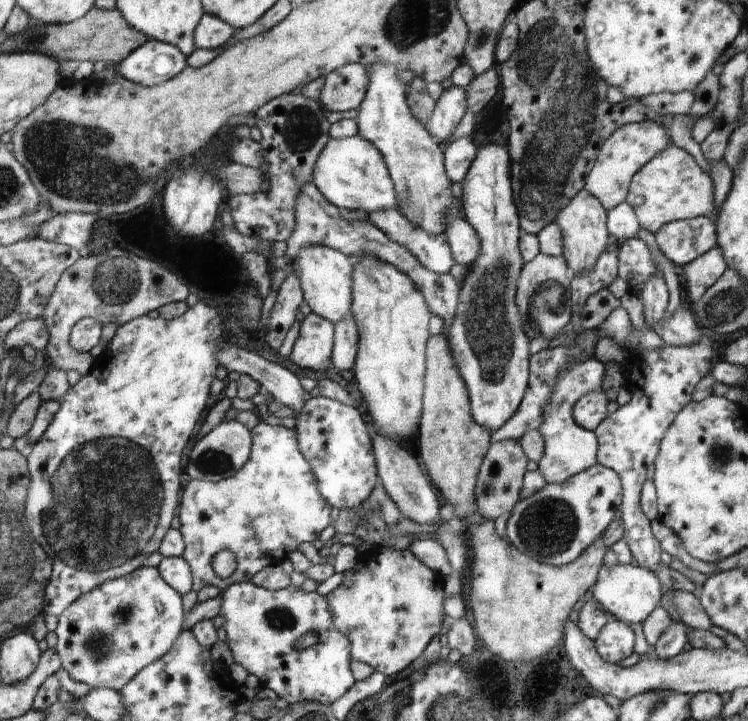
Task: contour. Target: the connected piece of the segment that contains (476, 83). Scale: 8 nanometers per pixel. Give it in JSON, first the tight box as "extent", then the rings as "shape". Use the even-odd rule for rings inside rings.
{"extent":[465,68,500,115],"shape":[[[489,68],[480,76],[475,76],[465,87],[468,112],[477,115],[496,95],[500,85],[499,74],[494,68]]]}

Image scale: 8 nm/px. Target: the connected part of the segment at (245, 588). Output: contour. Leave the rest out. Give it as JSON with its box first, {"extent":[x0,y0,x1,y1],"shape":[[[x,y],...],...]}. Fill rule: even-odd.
{"extent":[218,580,355,705],"shape":[[[251,580],[234,583],[219,595],[222,600],[218,615],[224,618],[226,642],[233,658],[249,674],[254,674],[262,687],[274,690],[288,704],[318,701],[330,705],[352,688],[355,680],[350,672],[350,640],[342,632],[338,632],[337,626],[334,625],[333,610],[328,607],[325,597],[316,591],[306,592],[292,584],[284,589],[270,590],[254,584]],[[309,632],[318,636],[318,642],[309,648],[295,648],[294,642]]]}

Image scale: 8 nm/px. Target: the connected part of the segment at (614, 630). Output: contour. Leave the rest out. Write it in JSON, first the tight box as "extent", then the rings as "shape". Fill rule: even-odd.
{"extent":[595,620,634,664],"shape":[[[610,620],[595,638],[595,649],[604,662],[619,664],[634,653],[634,630],[621,620]]]}

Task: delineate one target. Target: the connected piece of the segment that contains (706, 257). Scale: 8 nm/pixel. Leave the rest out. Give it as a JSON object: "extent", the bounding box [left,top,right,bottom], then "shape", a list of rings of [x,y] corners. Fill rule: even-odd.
{"extent":[679,245,729,304],"shape":[[[718,245],[680,268],[679,272],[686,278],[686,294],[690,298],[690,304],[702,299],[705,292],[725,274],[728,268],[729,264]]]}

